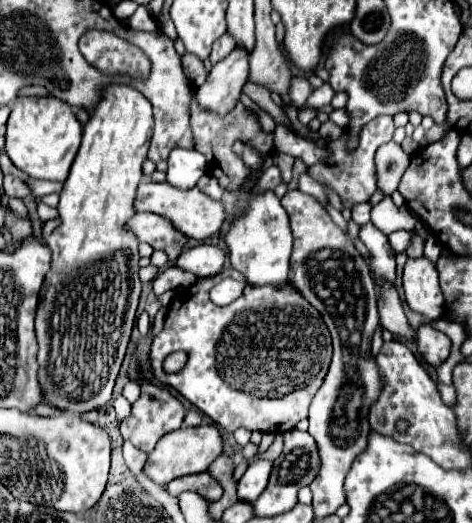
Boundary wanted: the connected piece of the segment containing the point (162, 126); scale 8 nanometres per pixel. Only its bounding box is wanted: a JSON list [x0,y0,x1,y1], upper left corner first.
[128,33,194,163]

